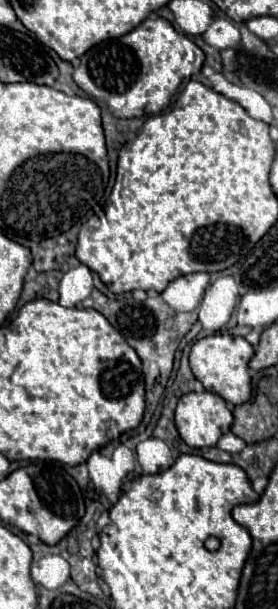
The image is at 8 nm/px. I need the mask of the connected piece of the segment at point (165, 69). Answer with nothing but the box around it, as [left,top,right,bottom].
[72,16,204,118]

